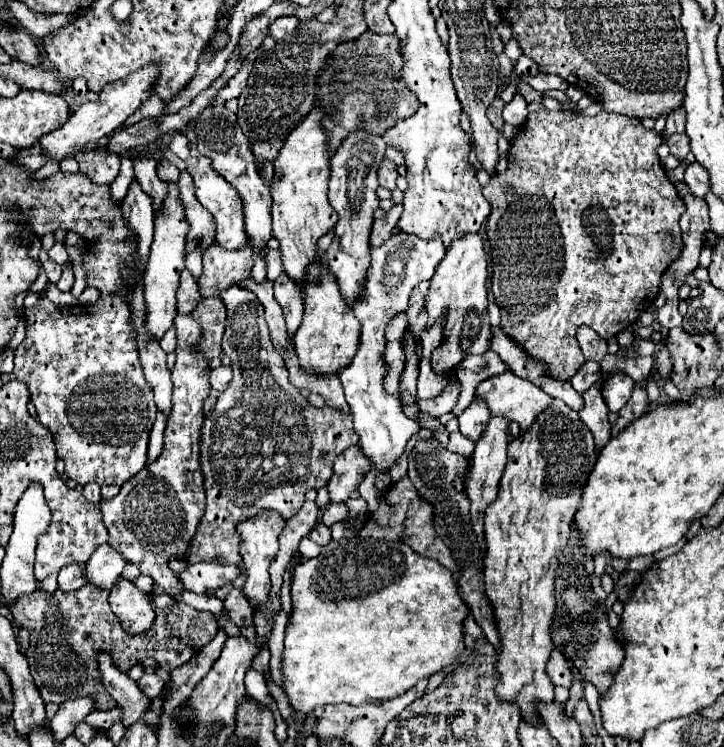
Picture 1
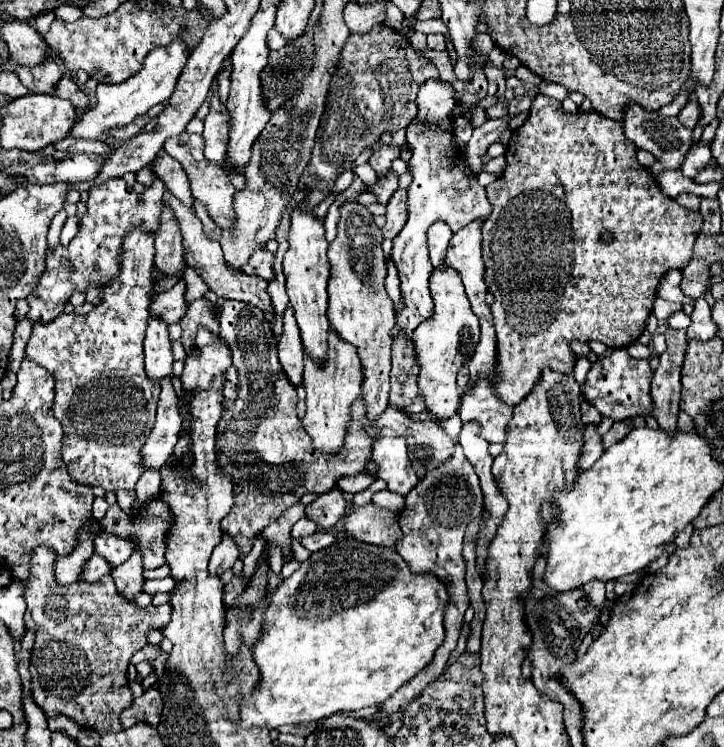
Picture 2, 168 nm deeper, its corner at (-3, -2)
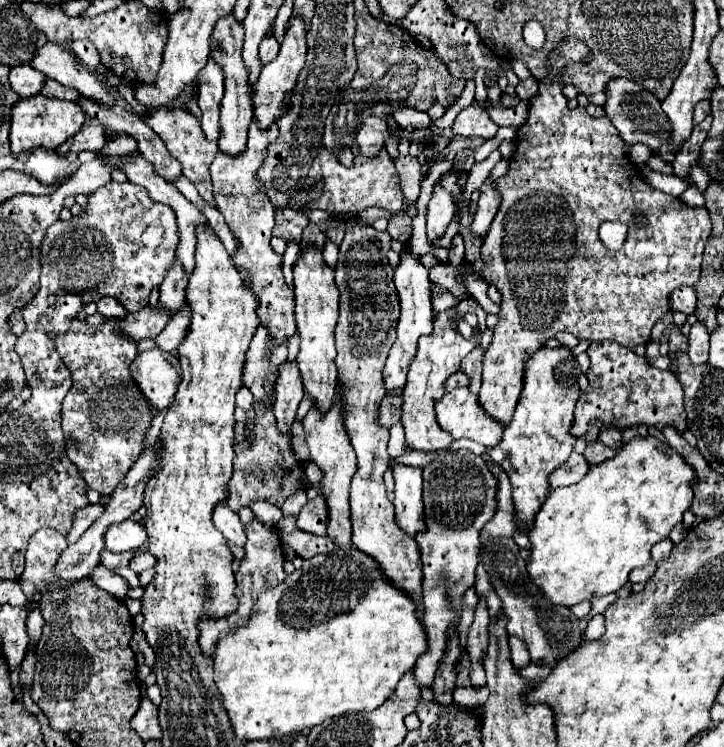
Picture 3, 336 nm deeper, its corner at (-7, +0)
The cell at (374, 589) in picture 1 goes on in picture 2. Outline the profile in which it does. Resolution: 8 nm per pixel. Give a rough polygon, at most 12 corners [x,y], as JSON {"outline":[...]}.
{"outline":[[356,538],[284,578],[242,726],[386,702],[448,590]]}

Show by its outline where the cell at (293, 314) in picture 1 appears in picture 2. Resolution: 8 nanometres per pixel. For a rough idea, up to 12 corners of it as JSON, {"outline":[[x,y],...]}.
{"outline":[[286,308],[278,358],[294,386],[302,384],[305,352],[294,310]]}

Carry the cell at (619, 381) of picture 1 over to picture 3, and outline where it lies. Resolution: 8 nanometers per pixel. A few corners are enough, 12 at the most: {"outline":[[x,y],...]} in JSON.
{"outline":[[616,342],[588,348],[574,438],[686,430],[682,384]]}

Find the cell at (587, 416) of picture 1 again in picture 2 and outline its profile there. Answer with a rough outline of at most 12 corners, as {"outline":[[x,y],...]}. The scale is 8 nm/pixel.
{"outline":[[588,424],[578,468],[588,470],[602,456],[598,424]]}

